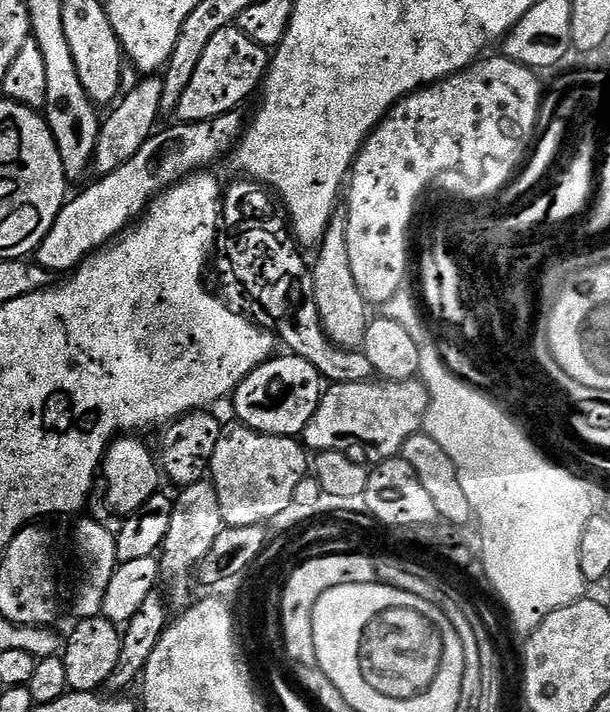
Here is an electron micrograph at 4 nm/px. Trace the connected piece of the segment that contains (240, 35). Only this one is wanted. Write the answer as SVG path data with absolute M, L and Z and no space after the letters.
M233 26L226 30L218 30L218 34L214 34L214 38L210 38L209 44L206 45L202 59L198 61L198 66L194 70L194 78L190 78L190 86L186 86L186 91L182 93L182 98L174 113L175 119L180 122L209 120L227 112L237 111L241 107L240 100L246 99L255 88L257 91L263 85L269 63L269 49L254 42L242 29Z

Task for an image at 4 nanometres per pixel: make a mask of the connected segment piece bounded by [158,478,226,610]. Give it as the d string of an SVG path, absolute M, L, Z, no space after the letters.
M211 479L199 480L197 484L191 484L189 488L180 488L172 506L170 518L170 530L166 530L164 547L158 553L159 575L163 583L168 583L167 599L171 607L183 610L193 603L192 584L194 585L194 573L200 563L204 561L214 540L226 527L222 518L222 506L218 506L218 494Z

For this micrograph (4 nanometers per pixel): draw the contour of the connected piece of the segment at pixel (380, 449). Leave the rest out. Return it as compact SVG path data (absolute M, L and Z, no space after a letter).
M419 379L402 380L399 382L365 382L362 384L332 384L321 395L320 405L310 418L302 440L313 453L341 452L354 462L365 466L375 466L383 460L399 457L404 450L404 443L415 432L421 431L428 413L428 389Z

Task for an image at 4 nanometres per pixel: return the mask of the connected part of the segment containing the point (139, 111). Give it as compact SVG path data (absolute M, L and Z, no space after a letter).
M156 74L141 80L144 80L141 84L134 85L132 89L129 87L126 94L121 95L118 103L109 111L113 111L109 116L103 117L96 149L92 155L92 168L97 177L118 170L118 166L126 166L126 162L130 162L130 158L134 158L134 154L138 154L138 150L142 150L153 132L157 131L156 119L162 116L164 81Z

